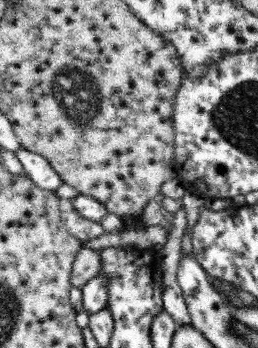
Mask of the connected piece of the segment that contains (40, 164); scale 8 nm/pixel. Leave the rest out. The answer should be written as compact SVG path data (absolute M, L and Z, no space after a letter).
M21 147L16 151L16 156L22 163L24 173L35 182L38 188L55 192L63 184L53 166L37 152Z

